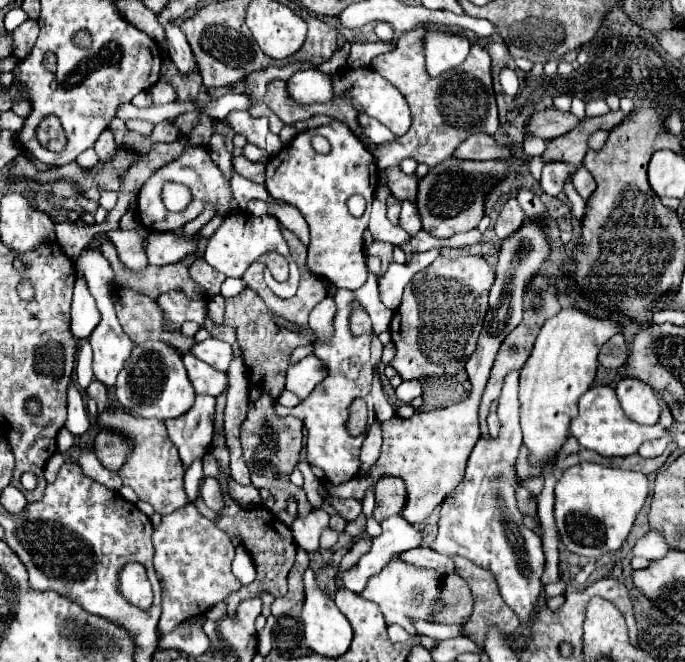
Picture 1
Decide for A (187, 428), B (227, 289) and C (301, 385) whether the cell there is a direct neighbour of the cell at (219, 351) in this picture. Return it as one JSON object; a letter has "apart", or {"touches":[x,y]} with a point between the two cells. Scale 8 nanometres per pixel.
{"A":"apart","B":"apart","C":"apart"}

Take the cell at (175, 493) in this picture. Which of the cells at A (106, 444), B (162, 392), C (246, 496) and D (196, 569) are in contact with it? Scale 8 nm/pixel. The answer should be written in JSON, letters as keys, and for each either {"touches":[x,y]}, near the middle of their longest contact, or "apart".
{"A":{"touches":[126,439]},"B":{"touches":[138,415]},"C":"apart","D":{"touches":[176,510]}}

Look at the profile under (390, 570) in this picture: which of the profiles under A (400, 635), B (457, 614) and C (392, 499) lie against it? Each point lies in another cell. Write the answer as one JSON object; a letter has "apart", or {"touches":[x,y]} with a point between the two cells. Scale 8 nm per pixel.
{"A":{"touches":[396,623]},"B":{"touches":[437,599]},"C":"apart"}

